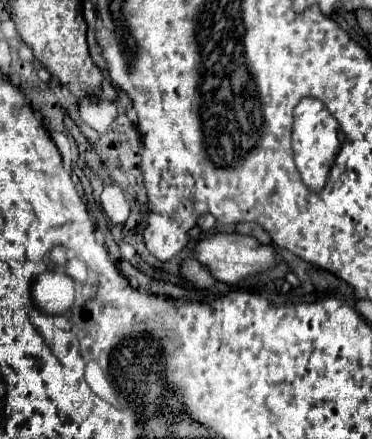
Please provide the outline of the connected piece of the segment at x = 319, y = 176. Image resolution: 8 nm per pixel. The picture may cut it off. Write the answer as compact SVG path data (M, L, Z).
M306 97L294 109L294 129L292 129L292 147L296 157L296 167L302 175L304 185L310 191L322 191L328 179L328 173L334 165L334 159L340 149L338 141L338 121L328 113L322 101Z

